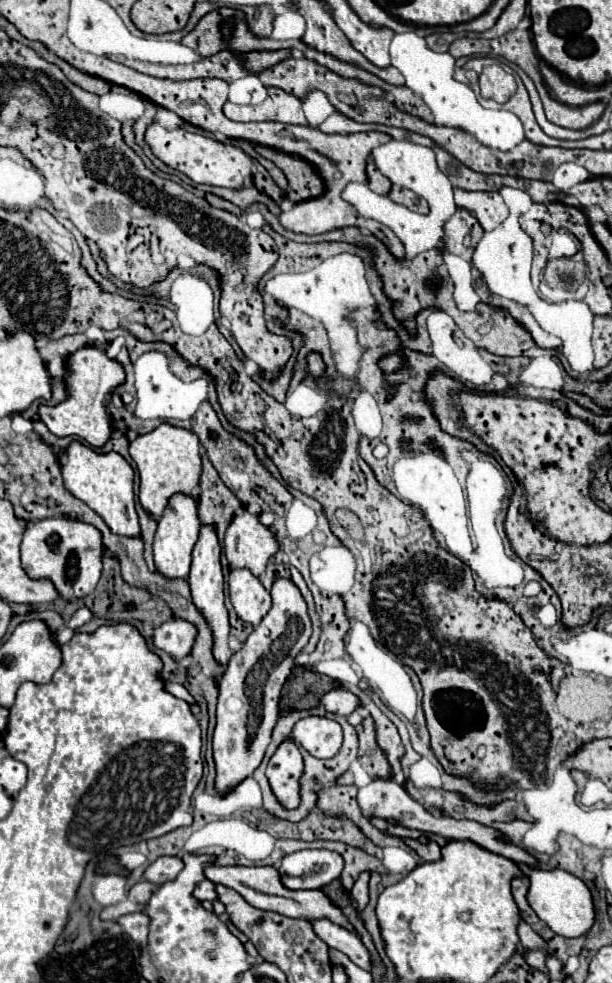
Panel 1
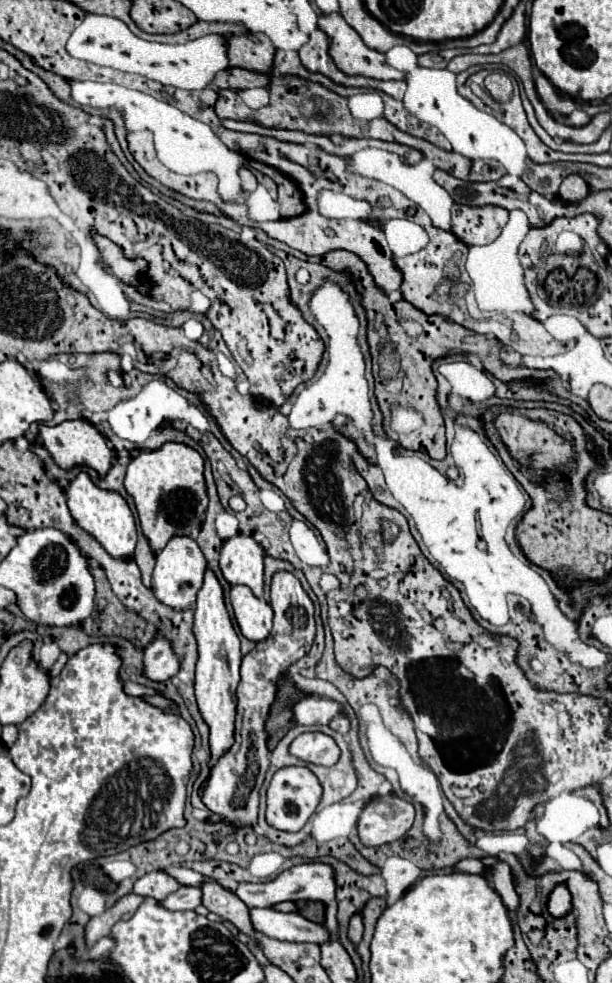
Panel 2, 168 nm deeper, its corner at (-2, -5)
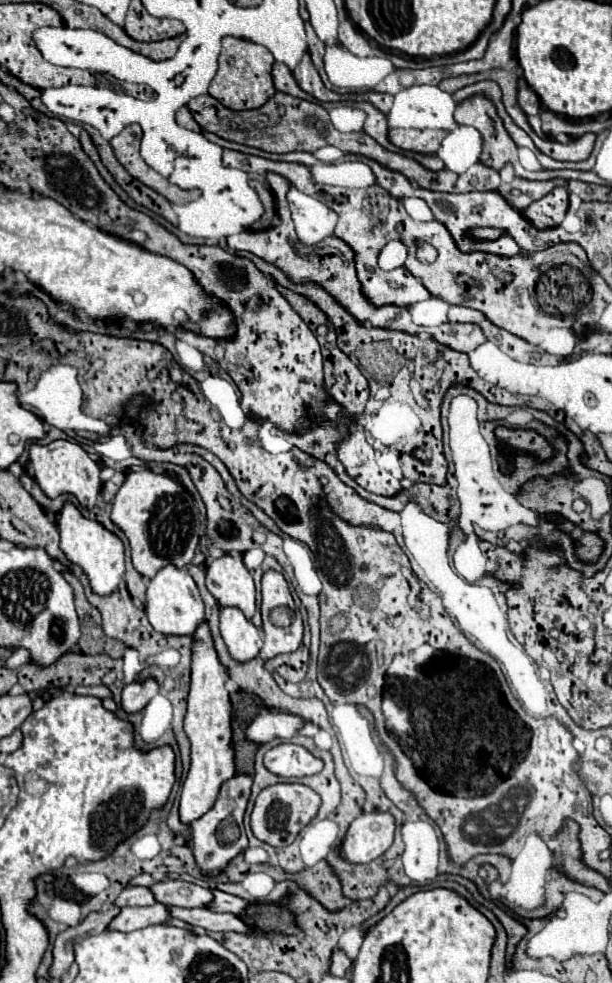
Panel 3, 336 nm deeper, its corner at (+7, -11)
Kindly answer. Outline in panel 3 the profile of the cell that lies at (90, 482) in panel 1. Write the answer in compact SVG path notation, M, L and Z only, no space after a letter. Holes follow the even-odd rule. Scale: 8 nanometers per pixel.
M67 503L63 507L63 511L59 513L57 527L59 527L59 533L61 533L61 545L59 545L61 551L65 553L65 557L71 563L75 563L83 569L83 573L89 577L89 585L91 585L93 593L105 597L105 595L111 595L113 591L117 591L123 585L125 559L123 559L123 543L121 543L119 537L109 533L97 521L85 519L73 503Z

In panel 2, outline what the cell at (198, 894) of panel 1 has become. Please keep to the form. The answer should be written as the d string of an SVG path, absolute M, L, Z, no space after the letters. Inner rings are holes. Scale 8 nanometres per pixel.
M182 885L176 893L170 893L162 901L162 905L170 911L184 911L184 909L196 909L202 903L202 891L198 887L186 887Z

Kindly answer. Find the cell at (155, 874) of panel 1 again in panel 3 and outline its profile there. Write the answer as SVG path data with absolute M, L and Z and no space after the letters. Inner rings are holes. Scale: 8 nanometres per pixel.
M125 887L115 899L117 907L147 907L153 905L155 897L149 887Z

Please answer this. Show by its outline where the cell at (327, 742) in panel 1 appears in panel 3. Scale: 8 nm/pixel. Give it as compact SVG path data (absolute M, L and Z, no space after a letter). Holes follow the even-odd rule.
M281 743L267 751L263 765L281 777L305 777L315 775L323 769L323 761L311 755L305 747L293 743Z

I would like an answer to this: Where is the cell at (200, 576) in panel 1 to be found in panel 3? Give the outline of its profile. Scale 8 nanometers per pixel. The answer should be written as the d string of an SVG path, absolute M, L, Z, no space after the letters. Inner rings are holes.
M203 623L193 635L193 661L191 661L191 691L189 691L189 707L185 715L185 733L191 741L191 767L189 775L183 783L181 803L179 803L179 819L185 825L191 825L195 819L205 815L209 807L213 807L221 783L229 781L235 775L235 759L231 747L231 703L229 693L225 689L227 673L219 663L217 651L209 637L209 627Z

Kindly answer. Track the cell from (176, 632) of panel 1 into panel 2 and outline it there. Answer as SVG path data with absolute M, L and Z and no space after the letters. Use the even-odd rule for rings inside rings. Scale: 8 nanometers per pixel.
M154 639L144 649L144 673L152 681L168 681L178 673L178 655L174 653L170 641Z

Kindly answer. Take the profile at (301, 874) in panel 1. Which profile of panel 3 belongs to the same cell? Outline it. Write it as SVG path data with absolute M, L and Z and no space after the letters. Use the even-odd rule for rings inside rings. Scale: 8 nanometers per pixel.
M213 891L213 903L205 905L207 909L215 911L215 913L241 913L249 903L241 897L235 897L235 895L229 895L229 893L223 893L223 891Z

